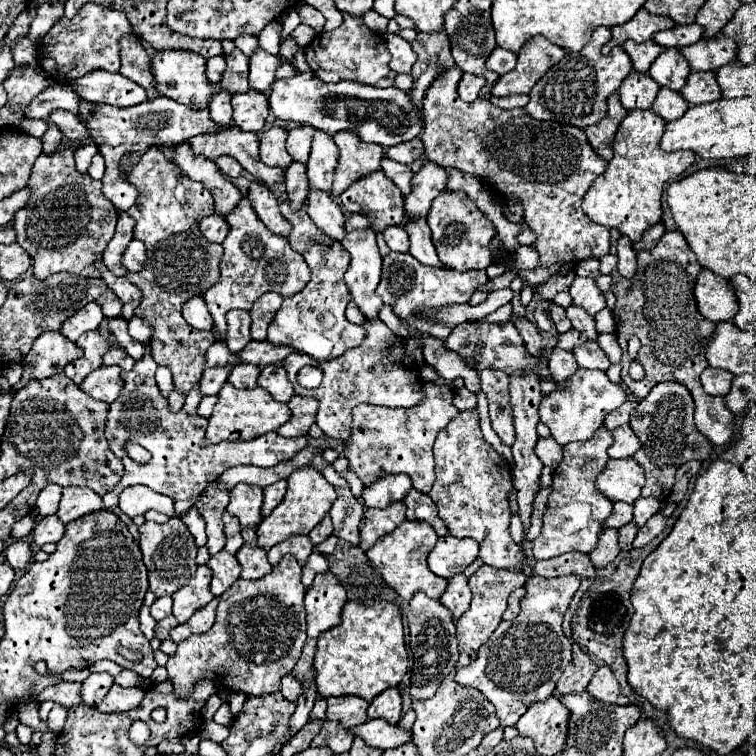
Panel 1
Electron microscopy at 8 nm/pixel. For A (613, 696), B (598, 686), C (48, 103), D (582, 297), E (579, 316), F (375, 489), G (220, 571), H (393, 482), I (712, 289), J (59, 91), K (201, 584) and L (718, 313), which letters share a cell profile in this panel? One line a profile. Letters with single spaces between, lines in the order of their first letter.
A B
C J
D
E
F H
G
I L
K

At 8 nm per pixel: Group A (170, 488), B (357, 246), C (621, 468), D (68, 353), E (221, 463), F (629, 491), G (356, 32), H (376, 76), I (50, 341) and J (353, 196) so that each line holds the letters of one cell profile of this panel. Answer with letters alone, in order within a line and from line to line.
A E
B
C F
D I
G H
J

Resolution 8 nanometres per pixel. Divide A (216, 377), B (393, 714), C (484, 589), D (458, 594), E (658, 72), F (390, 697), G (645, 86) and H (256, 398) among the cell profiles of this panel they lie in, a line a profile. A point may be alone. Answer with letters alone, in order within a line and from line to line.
A
B F
C
D
E
G
H

